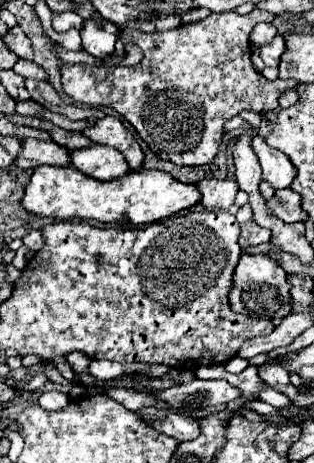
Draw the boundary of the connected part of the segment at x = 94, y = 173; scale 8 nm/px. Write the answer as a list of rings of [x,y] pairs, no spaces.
[[[93,145],[81,151],[73,151],[71,165],[77,167],[81,173],[101,181],[111,181],[131,173],[131,167],[125,163],[125,157],[117,149],[105,145]]]

